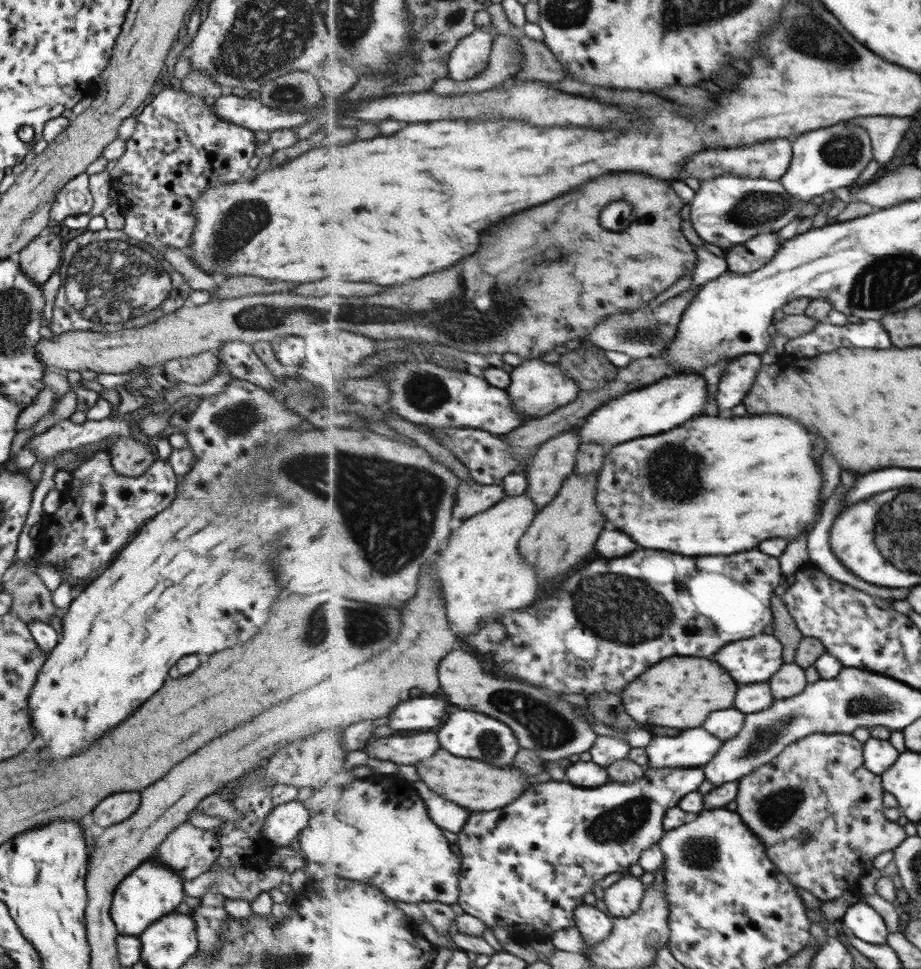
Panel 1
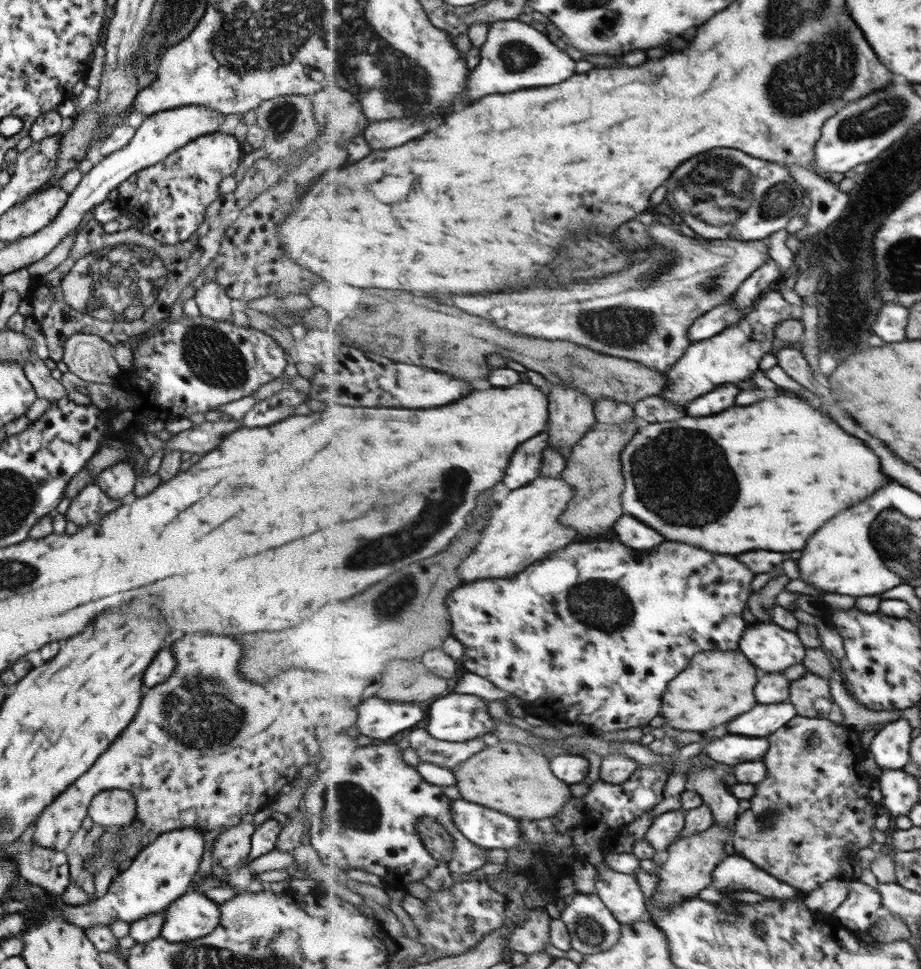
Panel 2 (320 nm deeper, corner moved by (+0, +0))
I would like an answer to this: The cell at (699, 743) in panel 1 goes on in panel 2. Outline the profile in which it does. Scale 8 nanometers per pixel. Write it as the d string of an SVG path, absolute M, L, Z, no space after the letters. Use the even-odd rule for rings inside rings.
M729 734L725 738L719 738L709 744L709 752L705 752L709 758L715 758L717 762L725 762L727 765L737 767L742 763L762 761L769 751L767 738L749 738L739 734Z

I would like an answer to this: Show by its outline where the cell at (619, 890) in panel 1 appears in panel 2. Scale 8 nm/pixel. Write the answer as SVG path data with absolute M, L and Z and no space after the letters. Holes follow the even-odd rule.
M605 868L594 888L622 925L636 923L647 917L647 899L635 873L621 874Z

